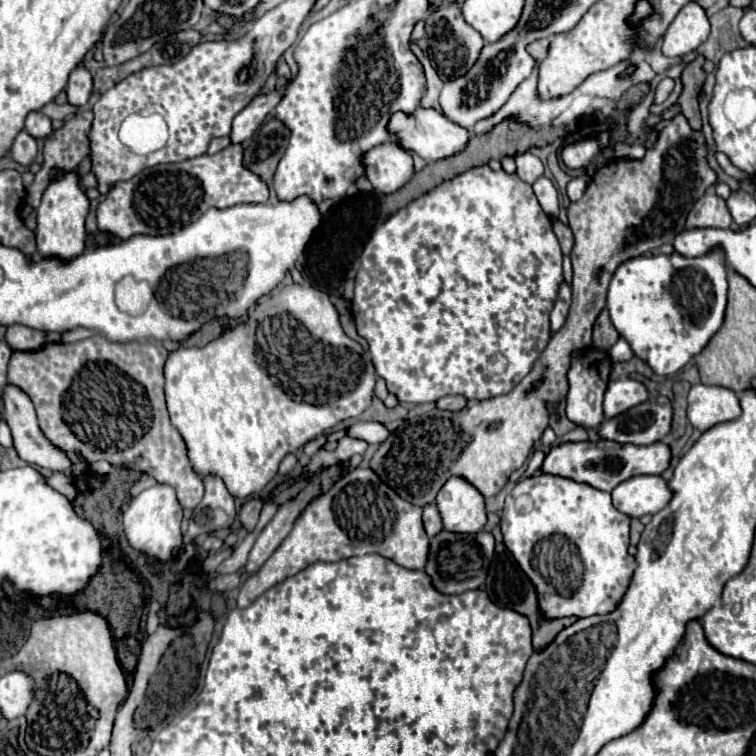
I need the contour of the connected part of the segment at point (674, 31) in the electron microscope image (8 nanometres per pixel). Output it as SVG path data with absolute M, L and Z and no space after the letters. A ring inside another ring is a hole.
M689 2L679 10L663 38L665 56L685 56L695 52L709 36L709 20L697 2Z

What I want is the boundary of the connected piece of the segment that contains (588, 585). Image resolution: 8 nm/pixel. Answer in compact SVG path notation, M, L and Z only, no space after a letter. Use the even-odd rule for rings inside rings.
M539 474L523 478L505 498L501 532L505 546L537 588L541 612L547 618L585 618L611 612L631 582L635 560L627 552L629 520L611 504L607 492L599 490L595 496L587 484ZM557 538L567 542L545 542Z

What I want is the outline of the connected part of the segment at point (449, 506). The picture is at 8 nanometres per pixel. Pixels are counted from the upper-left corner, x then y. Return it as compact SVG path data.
M451 478L437 494L437 508L449 532L475 534L487 524L485 502L479 490L465 480Z

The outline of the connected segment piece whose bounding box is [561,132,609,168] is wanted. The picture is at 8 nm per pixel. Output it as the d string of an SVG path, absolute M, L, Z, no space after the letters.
M601 132L595 138L589 138L589 140L583 140L583 142L575 142L571 146L567 146L561 156L563 156L563 162L569 168L585 168L593 160L593 156L599 150L603 150L607 144L609 144L609 132Z

